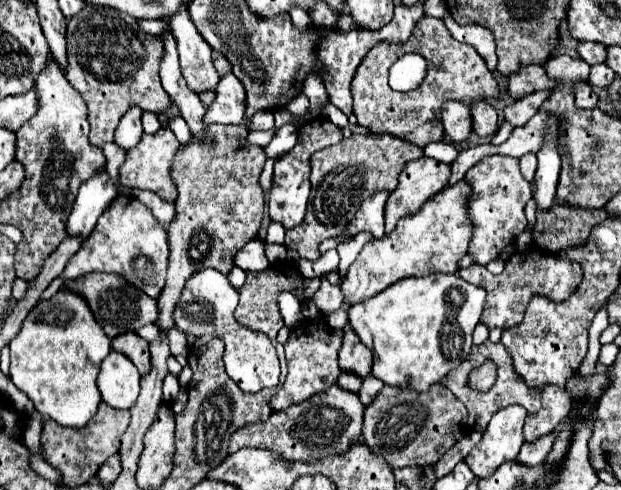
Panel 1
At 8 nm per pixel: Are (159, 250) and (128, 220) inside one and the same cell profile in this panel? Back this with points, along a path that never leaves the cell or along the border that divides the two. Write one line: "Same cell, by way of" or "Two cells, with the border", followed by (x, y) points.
Same cell, by way of (141, 238)

